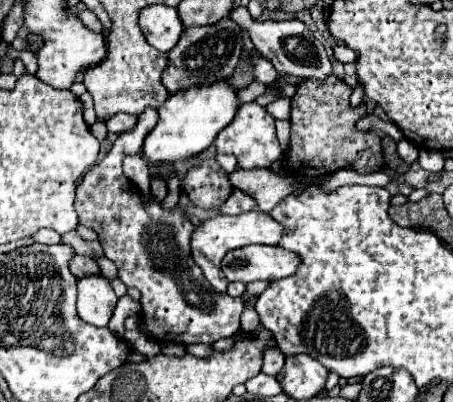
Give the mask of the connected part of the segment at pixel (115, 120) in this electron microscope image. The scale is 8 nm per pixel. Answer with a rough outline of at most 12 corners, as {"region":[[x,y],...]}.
{"region":[[115,113],[103,123],[111,133],[125,133],[135,127],[137,117]]}

